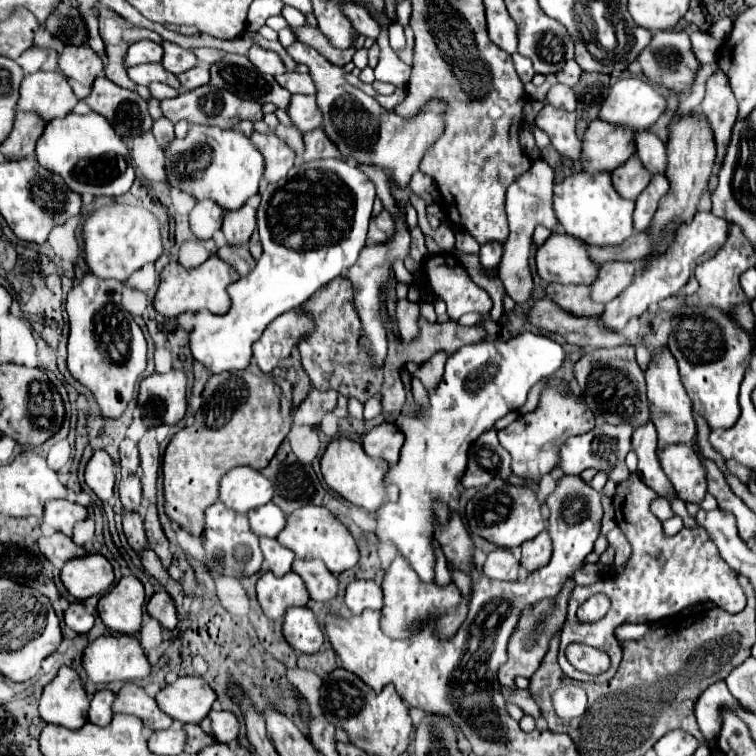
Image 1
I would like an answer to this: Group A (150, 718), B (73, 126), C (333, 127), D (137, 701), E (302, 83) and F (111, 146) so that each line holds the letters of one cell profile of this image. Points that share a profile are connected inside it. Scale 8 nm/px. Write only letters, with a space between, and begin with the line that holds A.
A D
B F
C
E

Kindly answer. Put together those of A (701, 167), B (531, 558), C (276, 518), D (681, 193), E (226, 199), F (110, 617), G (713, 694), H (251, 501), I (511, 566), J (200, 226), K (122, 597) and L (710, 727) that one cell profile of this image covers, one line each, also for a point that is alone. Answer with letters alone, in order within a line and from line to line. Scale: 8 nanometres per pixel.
A D
B
C
E
F K
G L
H
I
J

